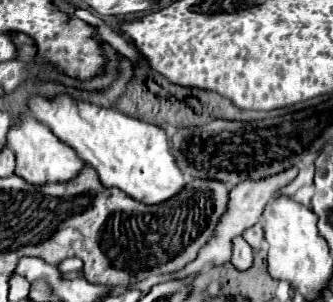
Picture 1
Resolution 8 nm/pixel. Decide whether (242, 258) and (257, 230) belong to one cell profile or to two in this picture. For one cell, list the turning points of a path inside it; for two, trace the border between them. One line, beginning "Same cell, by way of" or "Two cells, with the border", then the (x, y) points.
Two cells, with the border (243, 235), (243, 238), (246, 240), (246, 243), (249, 243), (250, 247), (253, 248), (255, 252)

